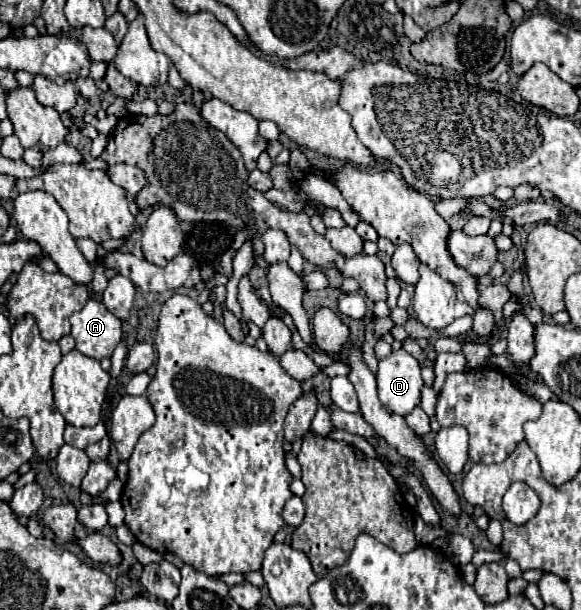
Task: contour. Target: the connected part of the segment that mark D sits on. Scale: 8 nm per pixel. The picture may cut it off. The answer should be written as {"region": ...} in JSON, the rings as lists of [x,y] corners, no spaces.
{"region":[[[403,349],[381,359],[377,371],[377,389],[381,403],[389,411],[401,417],[409,415],[421,403],[423,391],[421,367],[417,359]]]}

